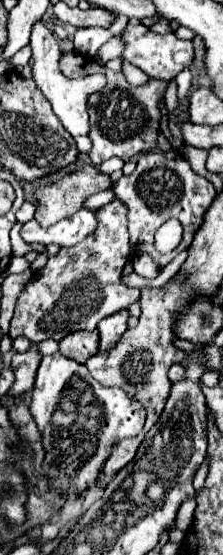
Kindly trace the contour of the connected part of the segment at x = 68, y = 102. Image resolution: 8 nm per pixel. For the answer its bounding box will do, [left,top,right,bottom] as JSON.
[30,22,105,136]

